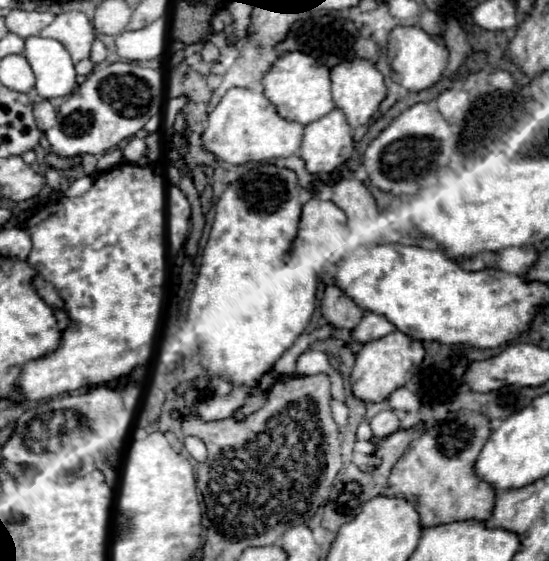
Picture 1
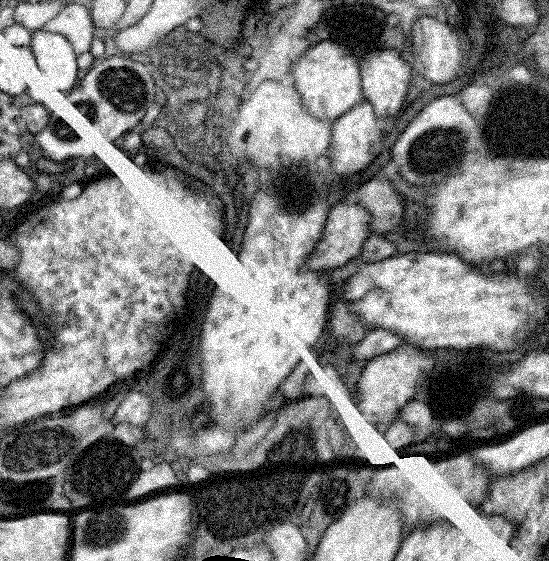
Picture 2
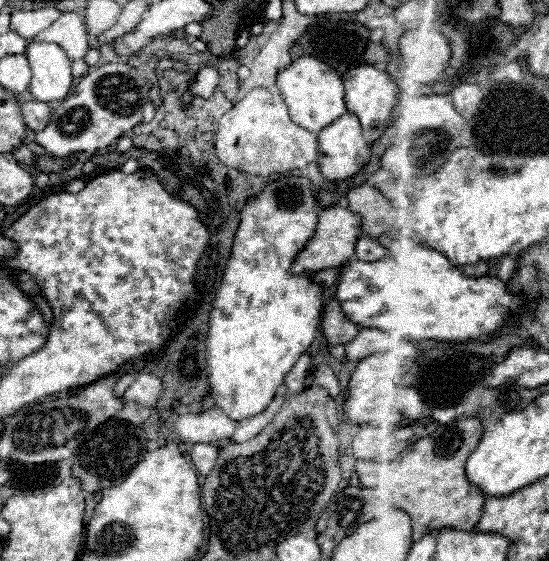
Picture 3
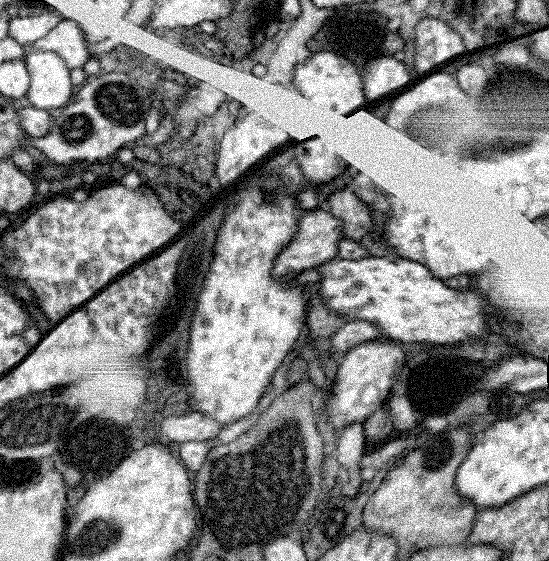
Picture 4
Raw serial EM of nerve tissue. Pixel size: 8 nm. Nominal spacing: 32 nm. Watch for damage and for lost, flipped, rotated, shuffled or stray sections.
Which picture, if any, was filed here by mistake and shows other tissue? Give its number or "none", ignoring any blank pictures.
none

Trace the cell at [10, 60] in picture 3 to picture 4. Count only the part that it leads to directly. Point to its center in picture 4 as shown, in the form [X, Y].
[11, 81]

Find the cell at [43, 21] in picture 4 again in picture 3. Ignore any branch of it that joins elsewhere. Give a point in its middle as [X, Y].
[27, 24]

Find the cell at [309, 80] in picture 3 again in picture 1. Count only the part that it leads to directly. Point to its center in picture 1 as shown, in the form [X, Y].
[300, 86]

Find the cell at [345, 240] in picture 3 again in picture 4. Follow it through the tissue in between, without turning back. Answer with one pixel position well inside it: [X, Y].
[316, 243]

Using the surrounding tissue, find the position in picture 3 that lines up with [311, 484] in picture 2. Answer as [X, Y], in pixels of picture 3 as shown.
[324, 499]

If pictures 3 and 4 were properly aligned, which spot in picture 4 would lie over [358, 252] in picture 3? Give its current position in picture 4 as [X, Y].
[343, 252]

